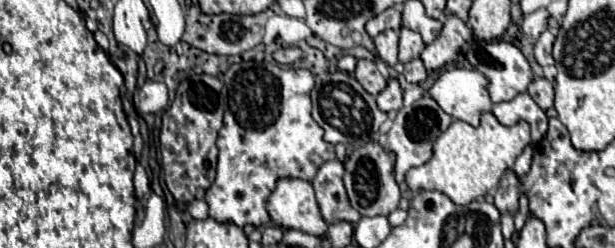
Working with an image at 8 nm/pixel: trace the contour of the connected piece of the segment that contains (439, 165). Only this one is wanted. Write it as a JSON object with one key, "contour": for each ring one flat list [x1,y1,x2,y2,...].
{"contour":[[491,112,481,116,479,128,455,120,447,132,435,140,433,158,427,164,407,172,407,186,411,190,439,190,455,204,469,204,499,184,499,176,503,176,503,172,515,164,515,158,523,152,525,146,529,146,529,142,531,136,527,122,519,122,507,128,499,124]]}

